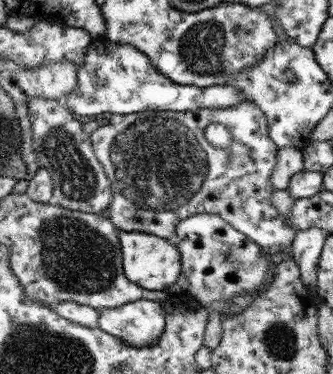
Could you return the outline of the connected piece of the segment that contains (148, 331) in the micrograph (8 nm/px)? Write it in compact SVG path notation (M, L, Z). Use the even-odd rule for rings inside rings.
M137 299L133 303L127 303L121 307L98 310L97 327L103 329L103 332L111 333L111 336L123 339L128 345L147 348L153 347L161 338L161 334L165 330L165 316L166 309L162 303L147 299Z

